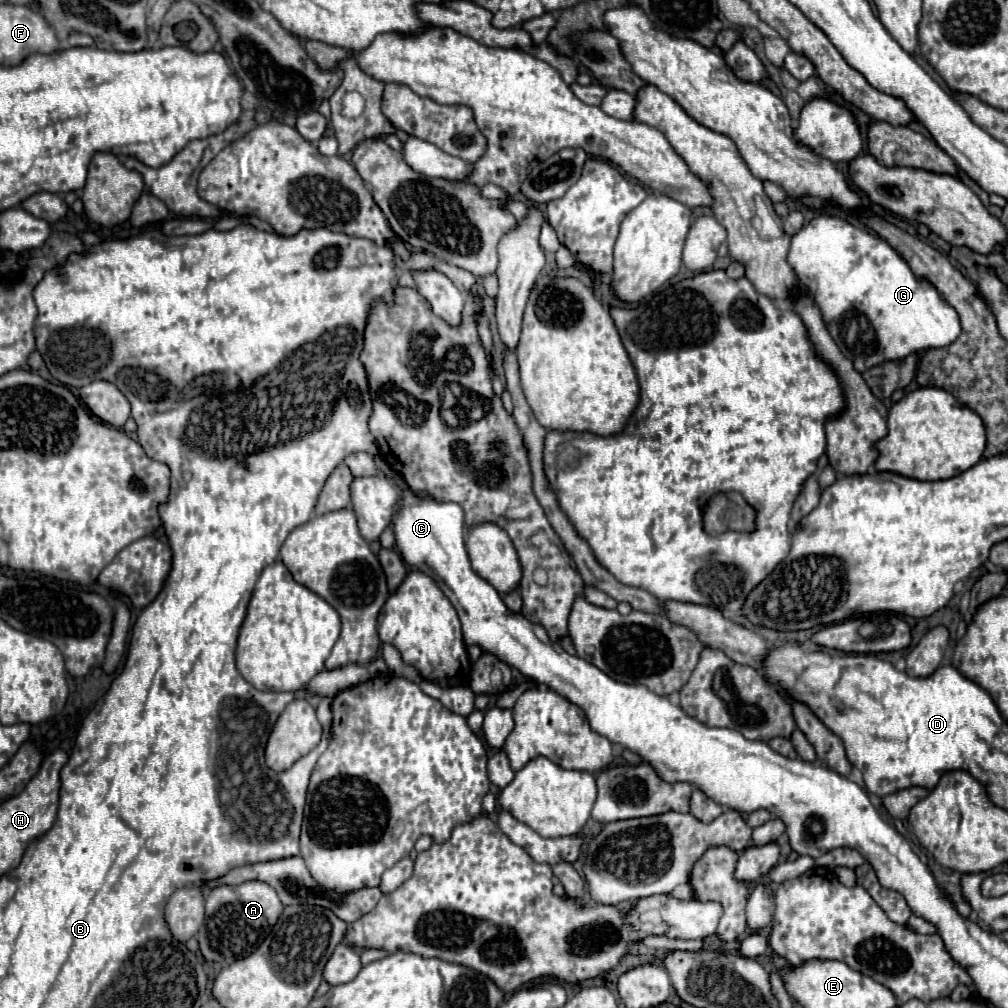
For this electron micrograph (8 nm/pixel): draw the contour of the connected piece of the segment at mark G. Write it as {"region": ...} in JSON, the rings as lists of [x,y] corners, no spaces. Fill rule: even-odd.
{"region":[[[818,214],[792,236],[788,264],[796,270],[800,282],[810,290],[822,310],[830,336],[840,352],[852,360],[858,372],[878,366],[886,360],[902,360],[912,352],[942,348],[952,344],[960,334],[960,320],[956,310],[938,294],[932,282],[918,278],[908,262],[880,236],[852,224],[846,218],[832,214]]]}

